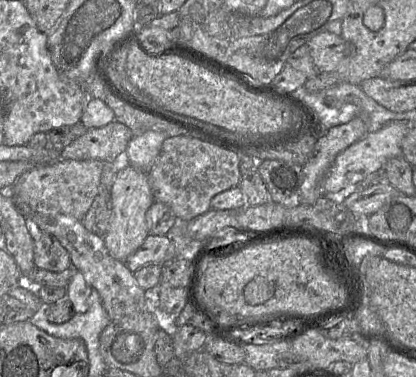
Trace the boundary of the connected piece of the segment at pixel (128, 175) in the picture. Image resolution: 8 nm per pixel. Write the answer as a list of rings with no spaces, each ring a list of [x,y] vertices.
[[[120,162],[111,187],[111,222],[103,237],[104,244],[113,258],[125,262],[143,244],[149,234],[146,214],[154,202],[148,174]]]

